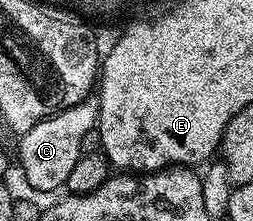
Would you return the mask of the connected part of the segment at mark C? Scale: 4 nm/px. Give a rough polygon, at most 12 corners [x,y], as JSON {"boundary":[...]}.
{"boundary":[[98,99],[63,108],[22,133],[31,188],[62,189],[99,123]]}

